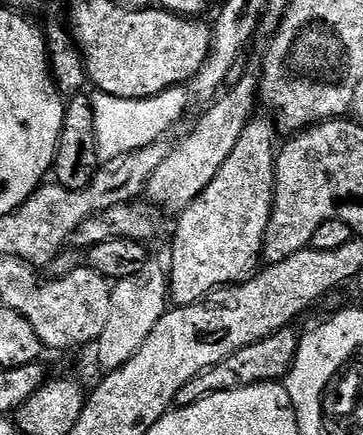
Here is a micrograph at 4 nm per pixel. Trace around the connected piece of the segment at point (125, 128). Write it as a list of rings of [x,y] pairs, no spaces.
[[[186,86],[170,87],[161,93],[157,93],[148,99],[126,99],[125,97],[113,97],[102,93],[90,96],[91,108],[95,114],[95,136],[97,137],[97,153],[103,163],[113,161],[122,155],[133,153],[137,149],[145,149],[145,145],[153,145],[164,138],[163,135],[183,114],[189,104],[189,91]]]

